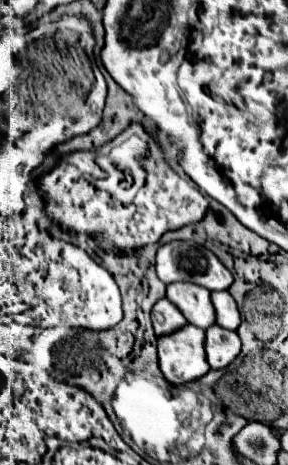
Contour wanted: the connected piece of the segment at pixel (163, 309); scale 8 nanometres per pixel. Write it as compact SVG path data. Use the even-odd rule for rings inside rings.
M161 298L153 310L151 310L151 322L153 322L153 330L157 336L165 336L171 334L179 328L183 328L187 324L185 316L179 312L179 308L175 304L171 304L167 298Z

